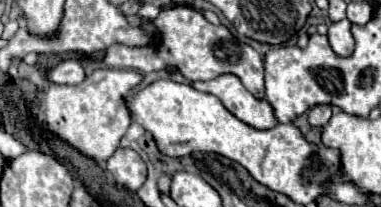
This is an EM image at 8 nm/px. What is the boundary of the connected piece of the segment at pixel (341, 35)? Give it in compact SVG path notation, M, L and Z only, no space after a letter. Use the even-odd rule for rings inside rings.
M347 19L339 21L339 23L333 23L329 27L327 37L329 37L331 49L341 57L351 55L351 51L355 49L355 41L353 41L353 35L351 35L351 23Z

